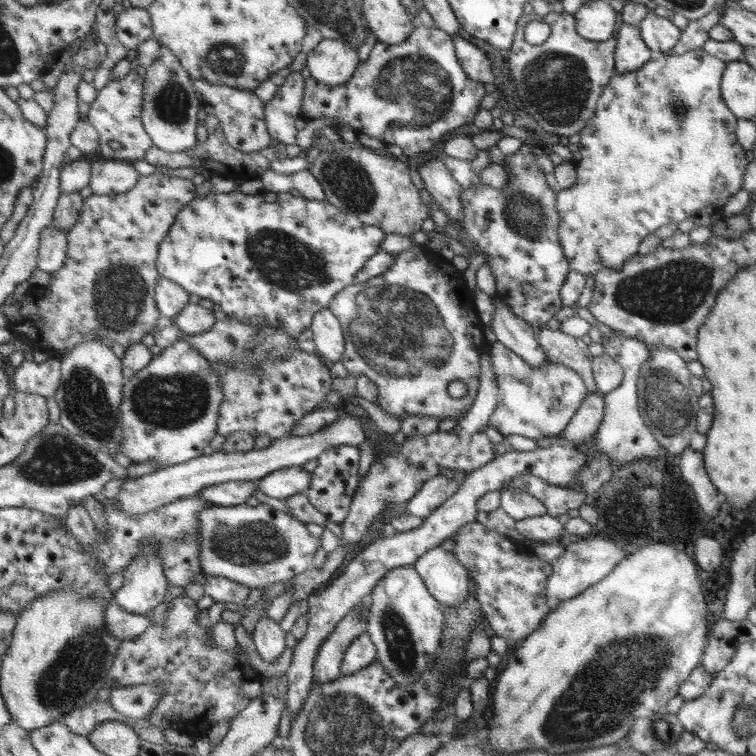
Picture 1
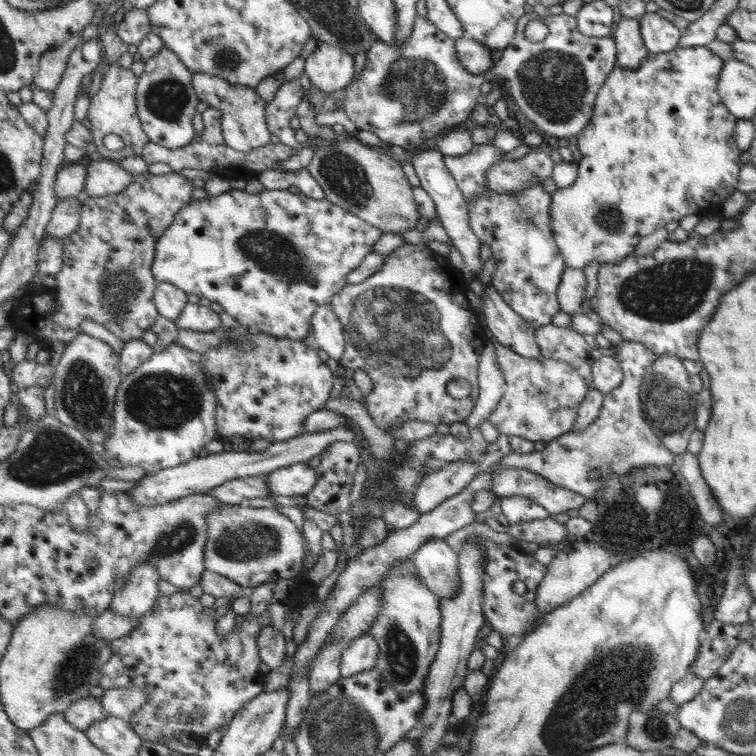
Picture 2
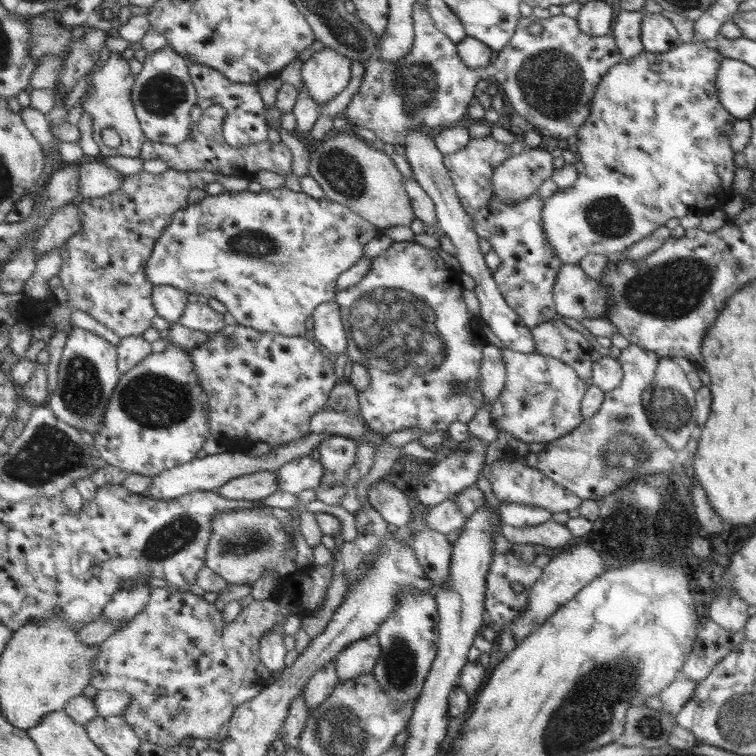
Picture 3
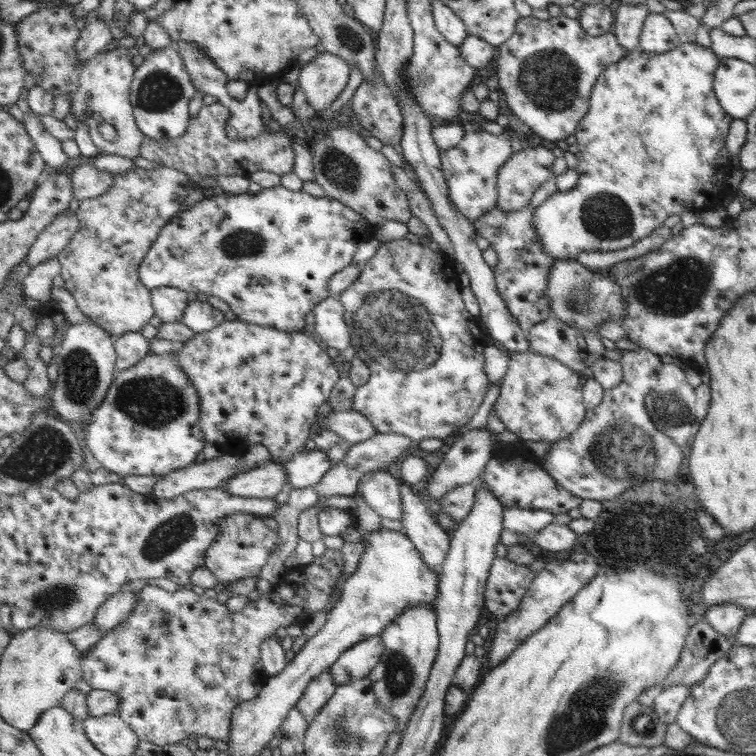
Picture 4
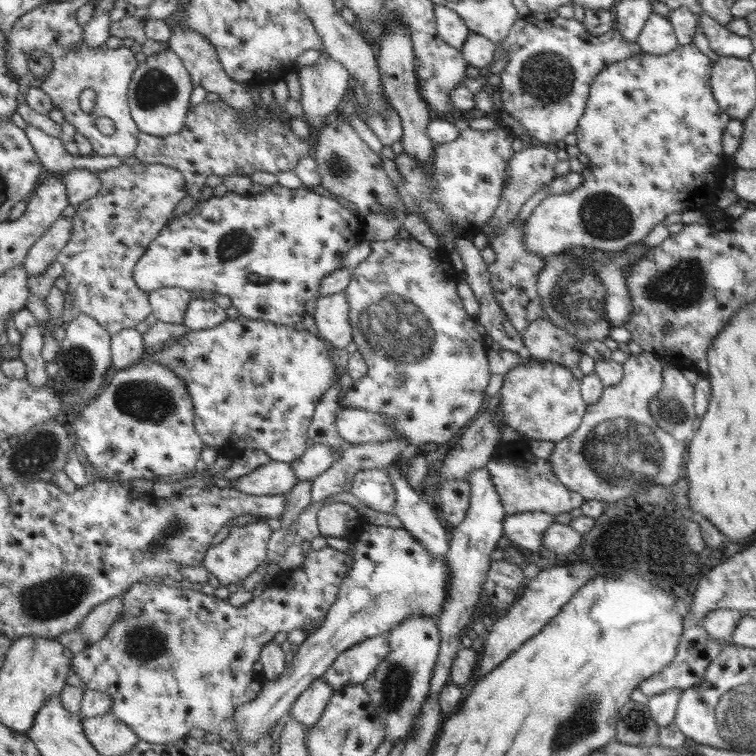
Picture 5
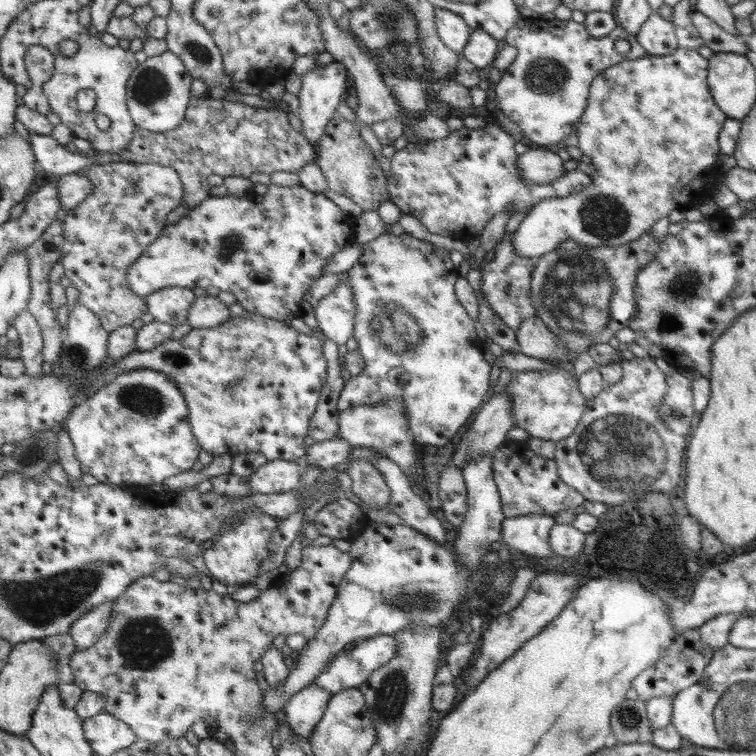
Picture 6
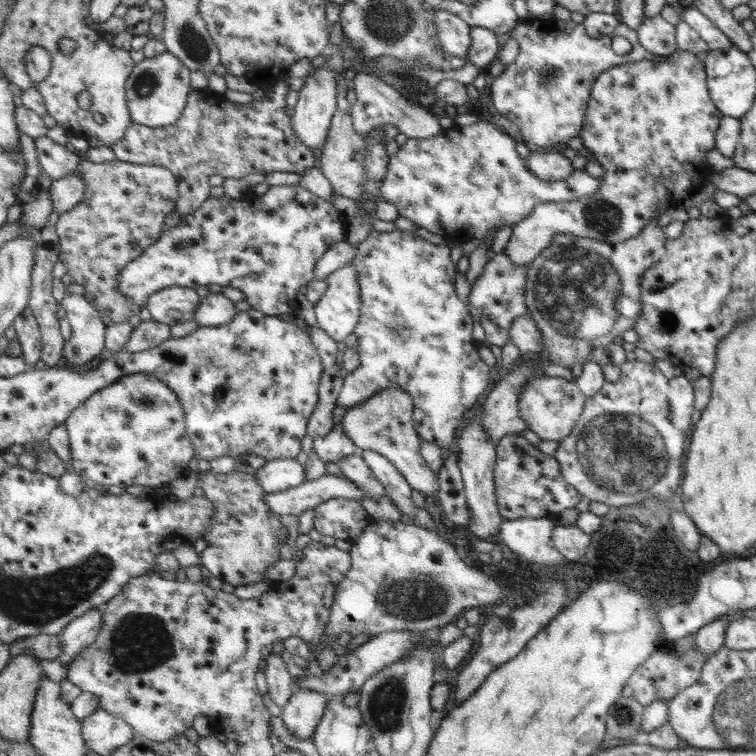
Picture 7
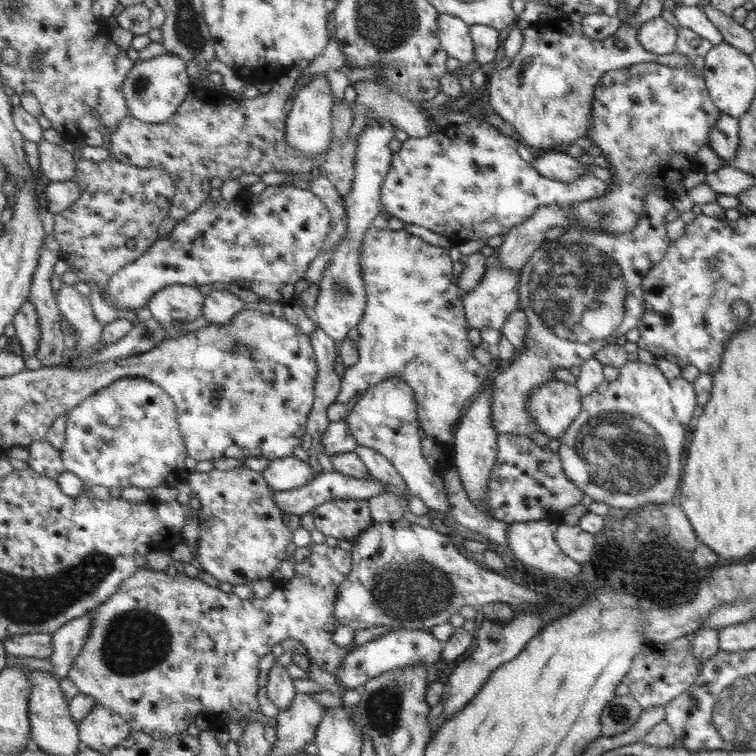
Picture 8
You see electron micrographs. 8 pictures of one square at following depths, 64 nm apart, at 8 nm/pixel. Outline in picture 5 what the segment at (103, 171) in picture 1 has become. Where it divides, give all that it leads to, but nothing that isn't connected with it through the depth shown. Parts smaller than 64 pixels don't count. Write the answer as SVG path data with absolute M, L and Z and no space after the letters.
M73 170L63 176L65 178L65 192L71 206L81 206L87 200L93 200L99 194L101 180L91 170Z

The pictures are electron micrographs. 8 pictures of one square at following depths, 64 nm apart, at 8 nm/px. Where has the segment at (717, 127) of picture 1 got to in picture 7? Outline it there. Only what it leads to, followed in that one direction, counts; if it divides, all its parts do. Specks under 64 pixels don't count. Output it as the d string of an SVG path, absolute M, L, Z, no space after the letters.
M675 52L661 62L625 62L601 72L589 92L591 94L587 100L585 124L579 136L585 146L583 152L589 158L593 156L605 168L601 188L589 198L579 198L573 202L547 202L535 206L535 210L527 218L511 226L511 236L503 248L503 254L515 266L531 264L543 248L551 246L549 240L555 232L573 234L575 238L625 242L637 236L639 230L655 216L653 210L659 202L675 206L693 190L689 184L691 178L707 178L707 172L699 168L703 168L705 164L707 150L713 148L713 134L723 114L717 110L709 96L703 64L697 62L695 56L687 52Z

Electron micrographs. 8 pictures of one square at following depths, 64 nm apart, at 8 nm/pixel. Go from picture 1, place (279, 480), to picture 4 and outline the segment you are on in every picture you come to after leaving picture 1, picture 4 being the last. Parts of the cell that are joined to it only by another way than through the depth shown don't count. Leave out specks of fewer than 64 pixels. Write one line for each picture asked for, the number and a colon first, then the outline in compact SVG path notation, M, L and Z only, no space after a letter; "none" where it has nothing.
2: M299 462L295 466L277 470L269 478L273 494L283 494L283 496L307 496L319 482L317 468L311 468L309 462L307 464Z
3: M303 456L303 458L295 458L293 462L285 464L279 470L281 476L281 490L295 494L301 494L303 490L311 490L311 488L319 488L325 480L325 466L321 462L321 456Z
4: M317 446L315 450L301 452L301 456L293 458L293 462L287 464L287 472L291 476L291 486L295 488L315 488L319 486L321 478L329 474L333 468L333 460L321 452Z

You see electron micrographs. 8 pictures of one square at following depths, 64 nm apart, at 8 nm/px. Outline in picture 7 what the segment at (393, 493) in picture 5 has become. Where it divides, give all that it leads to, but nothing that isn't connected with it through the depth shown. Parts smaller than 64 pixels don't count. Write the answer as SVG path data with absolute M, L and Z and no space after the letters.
M349 456L349 458L343 458L339 464L339 470L345 478L351 478L355 480L359 486L363 486L365 490L369 490L369 498L375 498L375 496L385 496L387 490L385 486L379 482L377 476L373 476L373 472L369 470L367 462L363 460L363 456Z

